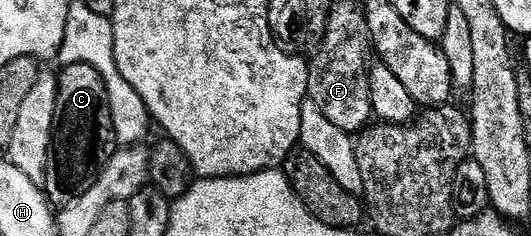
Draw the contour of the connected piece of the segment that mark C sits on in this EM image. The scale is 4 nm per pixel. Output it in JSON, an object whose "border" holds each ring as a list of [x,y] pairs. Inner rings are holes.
{"border":[[[69,63],[63,70],[64,72],[58,76],[58,105],[54,117],[55,130],[52,133],[50,159],[53,164],[69,163],[65,171],[48,170],[43,186],[49,200],[56,205],[63,205],[82,197],[82,193],[86,193],[86,189],[90,189],[90,185],[94,185],[94,181],[102,173],[104,168],[102,161],[107,161],[118,150],[114,121],[112,120],[113,100],[108,99],[110,88],[105,85],[104,78],[98,73],[98,69],[94,69],[88,63]]]}

